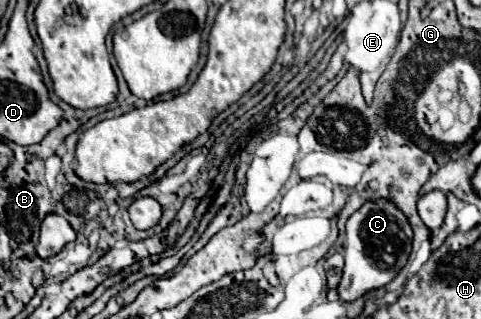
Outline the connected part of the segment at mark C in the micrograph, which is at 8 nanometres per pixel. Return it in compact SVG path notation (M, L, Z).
M389 200L365 202L357 212L353 212L345 224L345 266L343 278L337 286L339 300L353 302L367 292L389 284L397 276L395 268L403 268L407 264L411 238L413 230L405 214Z

